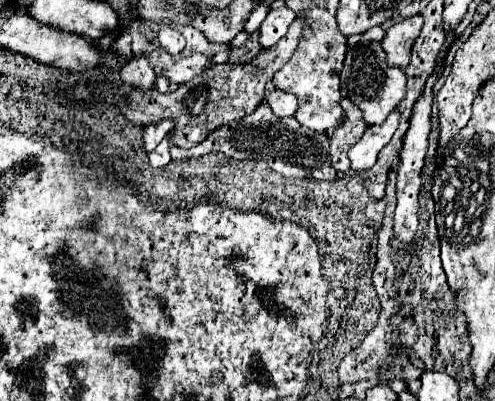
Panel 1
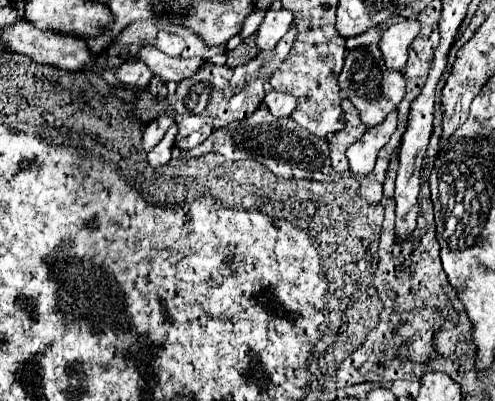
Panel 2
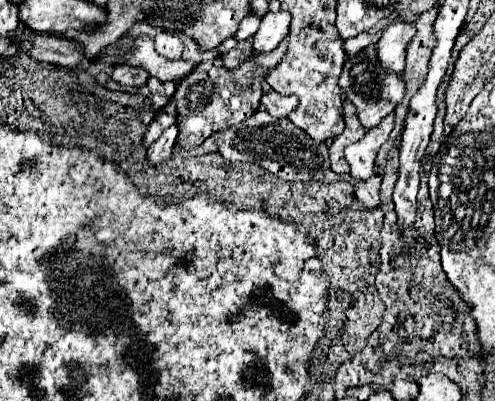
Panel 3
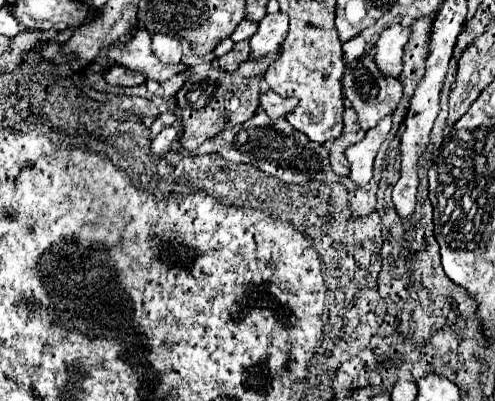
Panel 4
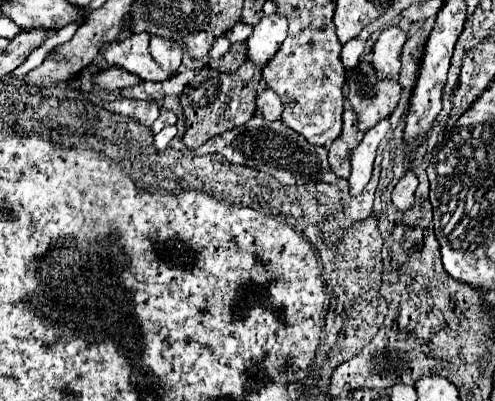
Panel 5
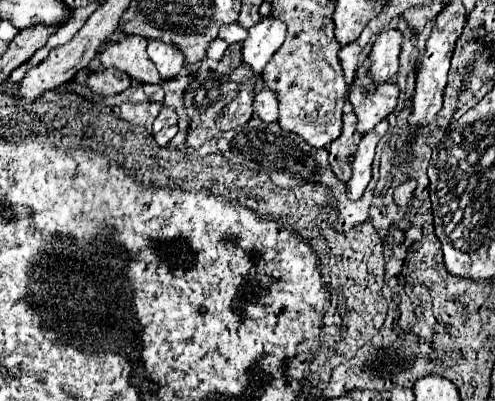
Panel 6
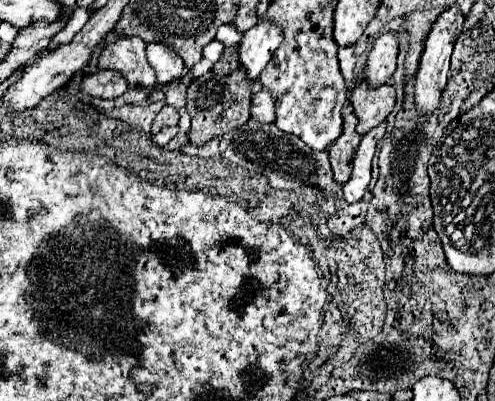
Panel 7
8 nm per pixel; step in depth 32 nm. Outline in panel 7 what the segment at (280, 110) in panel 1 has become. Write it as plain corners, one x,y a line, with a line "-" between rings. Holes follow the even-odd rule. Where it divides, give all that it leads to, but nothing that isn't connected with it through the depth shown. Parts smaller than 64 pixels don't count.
262,88
260,92
254,94
252,106
250,106
252,118
256,118
258,122
274,122
274,118
276,118
274,110
276,110
276,104
266,88

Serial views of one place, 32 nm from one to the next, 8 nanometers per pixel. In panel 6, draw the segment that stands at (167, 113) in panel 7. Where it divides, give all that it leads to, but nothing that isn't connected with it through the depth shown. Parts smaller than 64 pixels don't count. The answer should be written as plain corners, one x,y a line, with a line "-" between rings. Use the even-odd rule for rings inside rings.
162,108
160,110
160,114
156,116
156,120
154,120
154,126
152,126
152,134
158,134
164,126
172,126
172,124
176,124
178,122
178,116
176,116
176,112
172,110
172,108

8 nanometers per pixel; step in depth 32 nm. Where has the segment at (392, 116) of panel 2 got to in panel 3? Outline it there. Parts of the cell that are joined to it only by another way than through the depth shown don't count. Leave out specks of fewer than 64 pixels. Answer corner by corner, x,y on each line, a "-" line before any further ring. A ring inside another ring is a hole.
388,114
378,126
370,128
360,142
346,148
344,156
346,156
348,164
350,164
350,176
354,180
364,182
374,174
376,152
388,140
392,128
394,128
394,114

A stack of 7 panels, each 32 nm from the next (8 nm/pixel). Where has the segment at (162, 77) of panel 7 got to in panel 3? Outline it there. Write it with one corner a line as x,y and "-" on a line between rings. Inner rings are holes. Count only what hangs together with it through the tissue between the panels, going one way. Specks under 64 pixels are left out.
158,32
154,36
154,48
160,56
164,56
166,60
180,60
182,56
182,40
176,34
168,34
168,32

